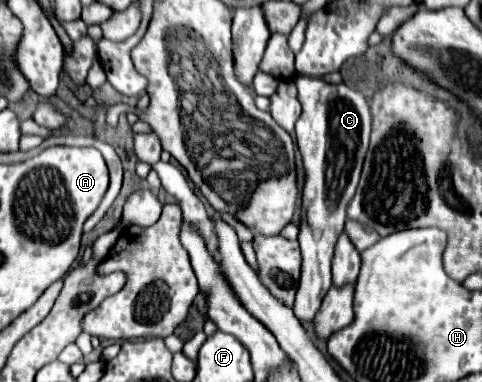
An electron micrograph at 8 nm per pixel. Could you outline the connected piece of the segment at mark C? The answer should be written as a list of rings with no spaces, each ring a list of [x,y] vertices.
[[[298,76],[294,82],[302,104],[302,114],[296,122],[296,144],[302,154],[304,188],[298,234],[302,250],[302,276],[292,310],[300,320],[312,320],[322,304],[322,298],[332,286],[330,264],[334,244],[344,232],[346,208],[358,186],[364,154],[368,150],[372,116],[366,98],[344,84],[328,84],[310,76]]]

